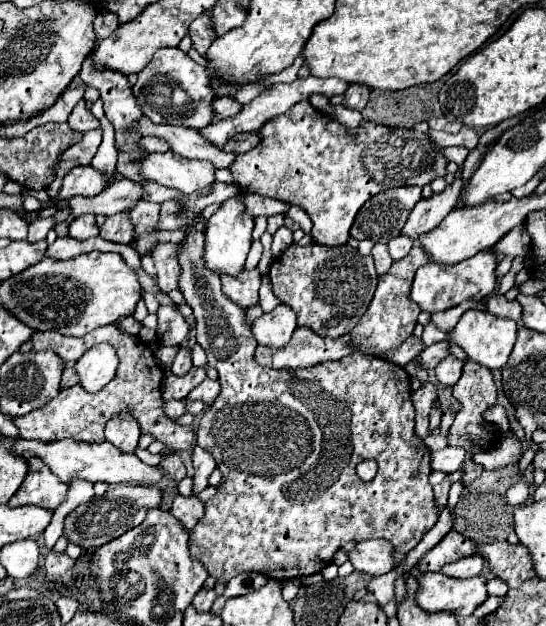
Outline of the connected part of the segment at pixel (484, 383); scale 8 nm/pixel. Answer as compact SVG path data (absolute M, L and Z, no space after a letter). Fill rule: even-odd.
M467 360L463 362L463 376L459 378L459 382L453 386L453 396L457 398L457 402L461 404L461 412L455 416L455 422L449 430L449 444L451 446L461 446L467 450L467 460L465 460L465 466L461 468L463 470L463 482L465 484L471 484L481 472L483 468L477 466L473 460L471 460L471 450L473 446L481 448L481 450L489 450L491 446L495 446L497 442L497 436L493 432L489 432L487 428L483 428L483 410L495 406L495 398L497 398L497 388L495 388L495 382L493 382L493 376L491 376L491 370L489 368L483 368L481 364L475 364L473 360ZM469 438L473 438L473 444L469 442Z

